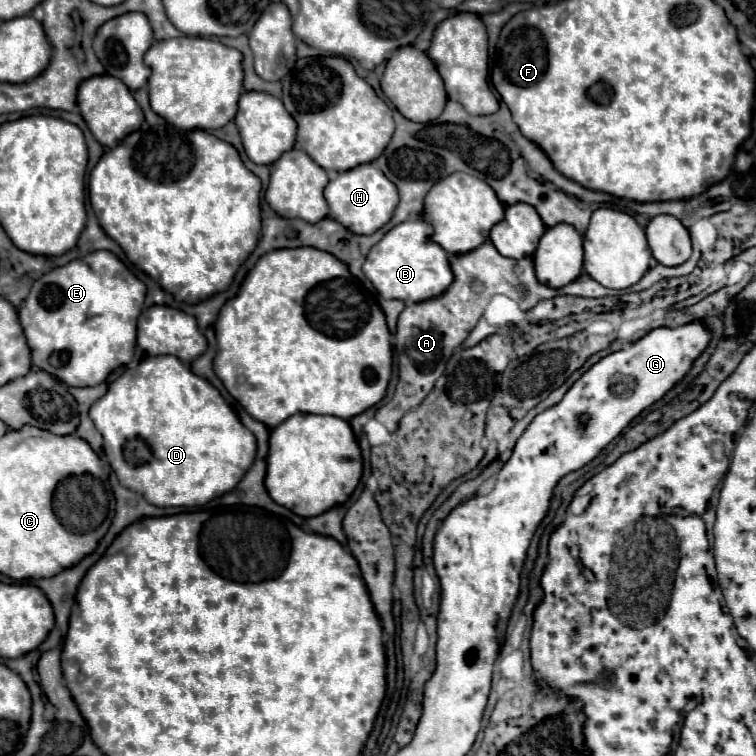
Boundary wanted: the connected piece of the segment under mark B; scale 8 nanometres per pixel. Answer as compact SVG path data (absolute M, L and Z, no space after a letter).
M408 219L392 227L370 249L362 269L384 299L402 299L418 303L442 295L452 285L454 273L448 263L448 253L438 243L434 243L432 233L432 225L424 219Z

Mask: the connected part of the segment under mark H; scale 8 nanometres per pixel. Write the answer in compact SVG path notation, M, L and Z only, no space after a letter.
M370 163L340 173L324 189L324 197L330 205L330 217L334 217L338 223L346 225L346 229L358 235L376 233L380 227L384 227L392 219L392 213L398 205L396 185L380 169L372 167Z

